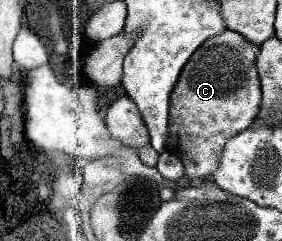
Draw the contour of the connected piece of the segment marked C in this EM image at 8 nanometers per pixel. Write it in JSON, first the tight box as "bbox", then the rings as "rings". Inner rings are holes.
{"bbox":[167,29,261,179],"rings":[[[227,29],[209,37],[181,71],[181,81],[173,89],[173,125],[169,127],[167,151],[181,157],[187,177],[209,179],[225,141],[255,121],[261,105],[261,85],[255,69],[257,53],[259,45]]]}

